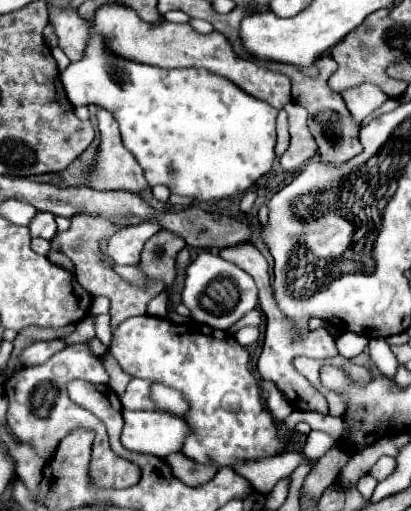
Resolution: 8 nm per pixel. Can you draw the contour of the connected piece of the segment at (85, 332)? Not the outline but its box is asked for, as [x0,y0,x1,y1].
[64,315,96,343]

